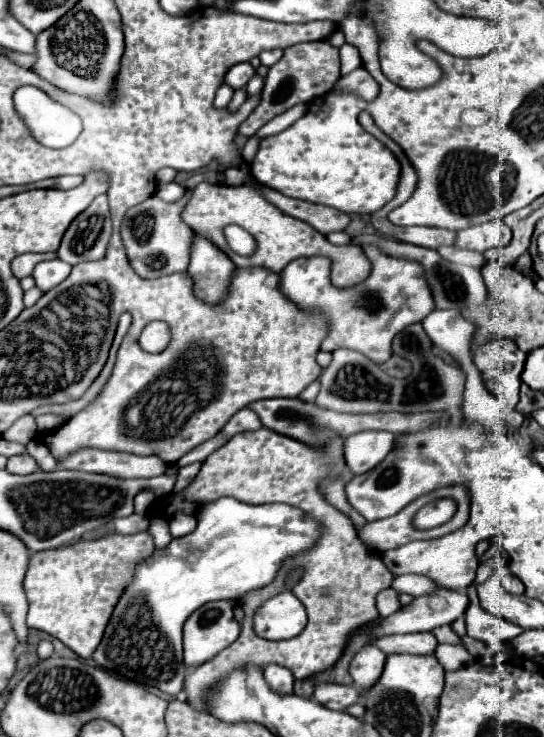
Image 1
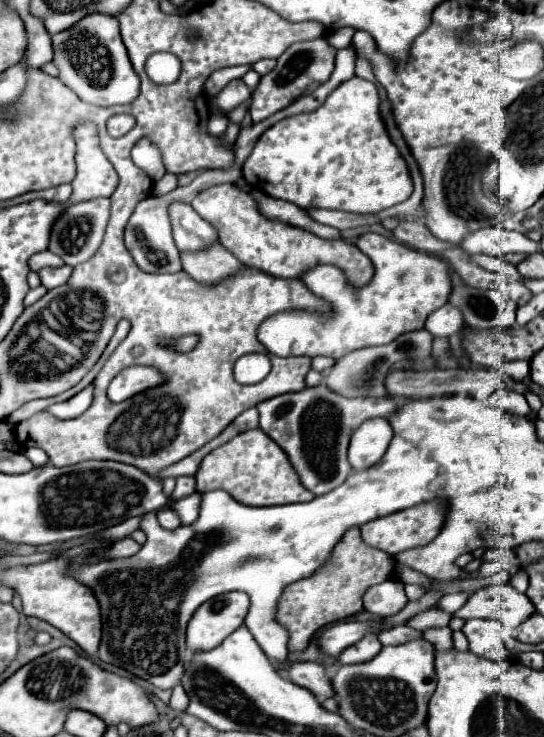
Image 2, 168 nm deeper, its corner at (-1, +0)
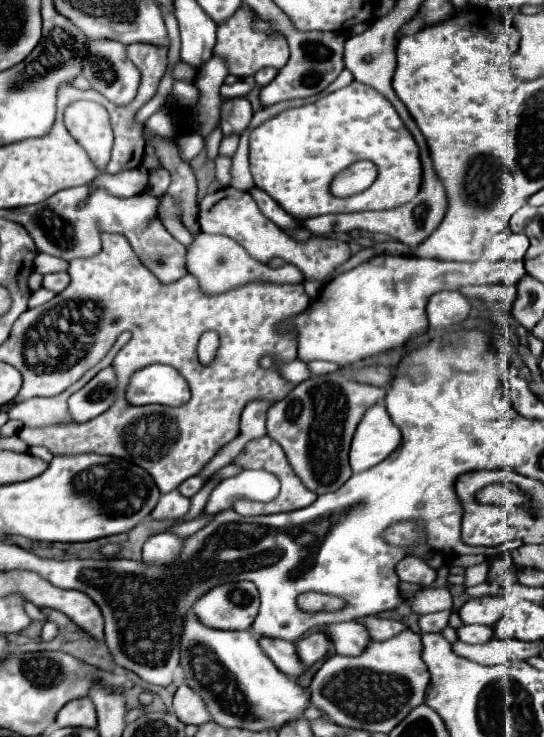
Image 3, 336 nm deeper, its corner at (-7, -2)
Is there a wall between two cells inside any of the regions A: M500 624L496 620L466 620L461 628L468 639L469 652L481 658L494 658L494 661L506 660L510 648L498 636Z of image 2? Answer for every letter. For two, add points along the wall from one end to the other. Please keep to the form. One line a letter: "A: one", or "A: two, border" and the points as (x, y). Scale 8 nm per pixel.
A: one

